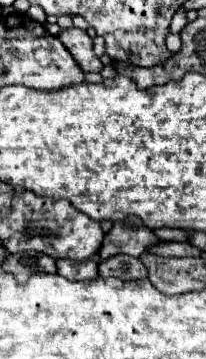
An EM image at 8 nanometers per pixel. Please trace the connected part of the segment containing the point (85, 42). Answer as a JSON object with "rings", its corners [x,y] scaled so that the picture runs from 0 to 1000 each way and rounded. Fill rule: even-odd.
{"rings":[[[340,75],[340,81],[291,86],[282,109],[340,136],[350,159],[369,164],[369,175],[398,187],[408,203],[485,203],[495,198],[495,175],[456,153],[447,109],[417,97],[417,86]]]}

